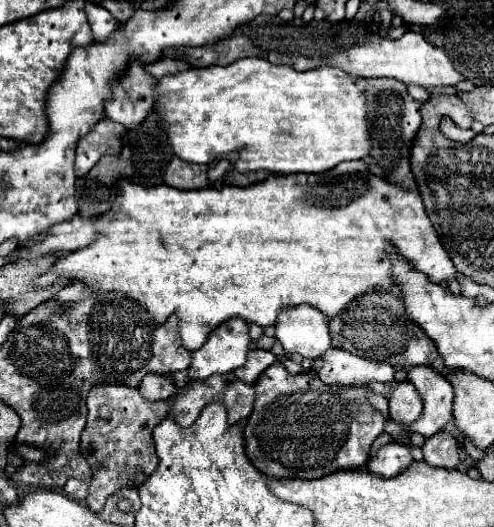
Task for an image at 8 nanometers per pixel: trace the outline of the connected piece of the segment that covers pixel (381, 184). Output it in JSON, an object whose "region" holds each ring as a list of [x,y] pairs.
{"region":[[[361,161],[339,163],[335,169],[325,171],[323,175],[271,175],[265,181],[253,183],[249,187],[225,185],[223,189],[203,189],[203,191],[181,191],[181,189],[171,189],[167,185],[143,187],[143,185],[131,183],[127,179],[121,179],[119,181],[119,191],[117,191],[117,197],[115,197],[115,203],[113,203],[111,211],[103,213],[99,219],[103,219],[103,223],[99,223],[99,239],[91,247],[73,251],[67,257],[59,259],[59,263],[55,263],[55,267],[51,267],[51,271],[47,275],[43,275],[43,279],[39,279],[39,283],[49,287],[57,279],[57,275],[61,275],[61,277],[85,281],[93,289],[119,291],[119,293],[131,295],[133,299],[139,299],[139,303],[143,303],[151,311],[151,315],[155,315],[155,319],[159,319],[161,323],[171,313],[177,313],[179,315],[179,333],[181,333],[183,345],[189,351],[195,351],[195,349],[203,347],[203,343],[207,341],[209,333],[217,325],[221,325],[225,319],[231,319],[231,317],[241,317],[247,323],[257,323],[261,327],[269,327],[269,325],[273,325],[277,321],[279,307],[285,309],[285,307],[303,305],[303,303],[317,307],[327,317],[333,317],[339,311],[343,311],[343,307],[347,303],[351,303],[353,299],[357,299],[359,295],[365,295],[365,293],[371,293],[371,291],[391,291],[395,281],[391,277],[391,259],[389,259],[389,253],[385,249],[385,243],[393,245],[399,251],[399,255],[415,271],[425,273],[431,283],[441,283],[441,281],[457,277],[457,269],[455,269],[449,253],[443,249],[435,227],[429,221],[429,217],[427,217],[427,213],[423,209],[423,201],[421,201],[419,193],[413,191],[413,189],[405,189],[399,183],[391,183],[391,181],[387,183],[387,179],[369,173],[367,165],[361,163]]]}

